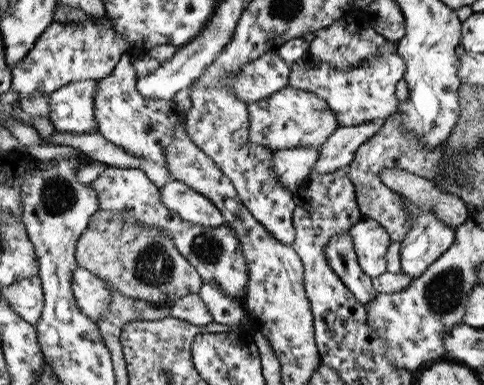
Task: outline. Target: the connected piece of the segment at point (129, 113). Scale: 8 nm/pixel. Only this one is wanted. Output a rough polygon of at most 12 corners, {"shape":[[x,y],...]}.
{"shape":[[130,51],[96,80],[108,142],[168,169],[164,150],[185,113],[137,92]]}

